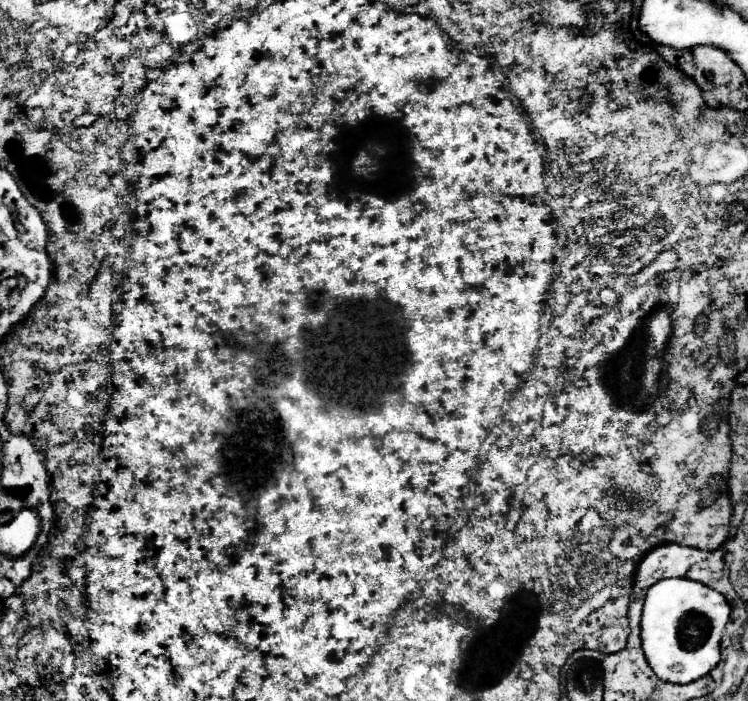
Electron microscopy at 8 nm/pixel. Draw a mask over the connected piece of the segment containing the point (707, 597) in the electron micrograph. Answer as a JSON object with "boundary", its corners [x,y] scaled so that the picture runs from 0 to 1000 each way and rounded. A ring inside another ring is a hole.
{"boundary":[[[885,826],[874,832],[864,846],[856,889],[858,929],[869,954],[893,974],[925,974],[947,963],[963,946],[963,914],[973,883],[973,857],[933,829]]]}

